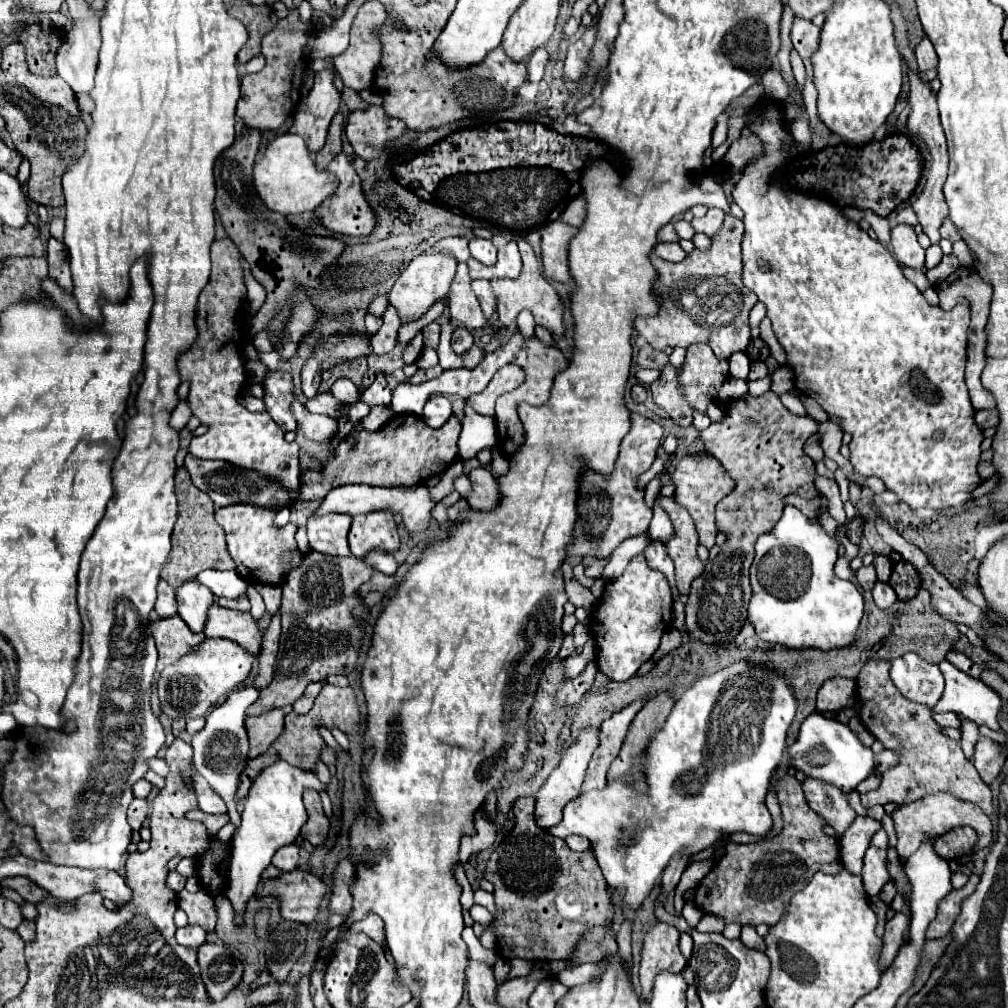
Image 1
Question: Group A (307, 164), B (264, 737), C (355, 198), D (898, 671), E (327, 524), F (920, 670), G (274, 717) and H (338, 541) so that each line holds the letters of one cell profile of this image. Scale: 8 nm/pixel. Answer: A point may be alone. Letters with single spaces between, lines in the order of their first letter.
A
B G
C
D F
E H

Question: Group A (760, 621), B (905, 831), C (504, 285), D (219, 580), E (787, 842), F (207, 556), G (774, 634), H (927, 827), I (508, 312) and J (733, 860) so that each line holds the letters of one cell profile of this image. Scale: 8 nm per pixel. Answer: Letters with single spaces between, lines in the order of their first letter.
A G
B H
C I
D
E J
F

